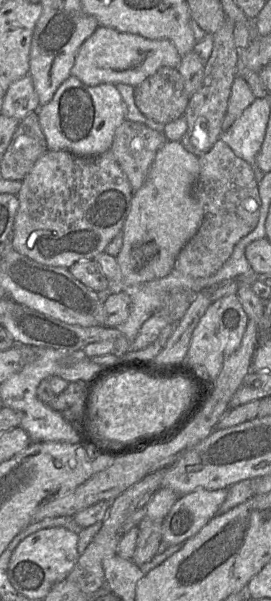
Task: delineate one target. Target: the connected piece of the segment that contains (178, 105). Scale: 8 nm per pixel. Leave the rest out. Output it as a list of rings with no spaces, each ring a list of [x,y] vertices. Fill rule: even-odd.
[[[167,66],[138,84],[134,97],[145,117],[165,125],[185,114],[190,99],[181,73]]]

